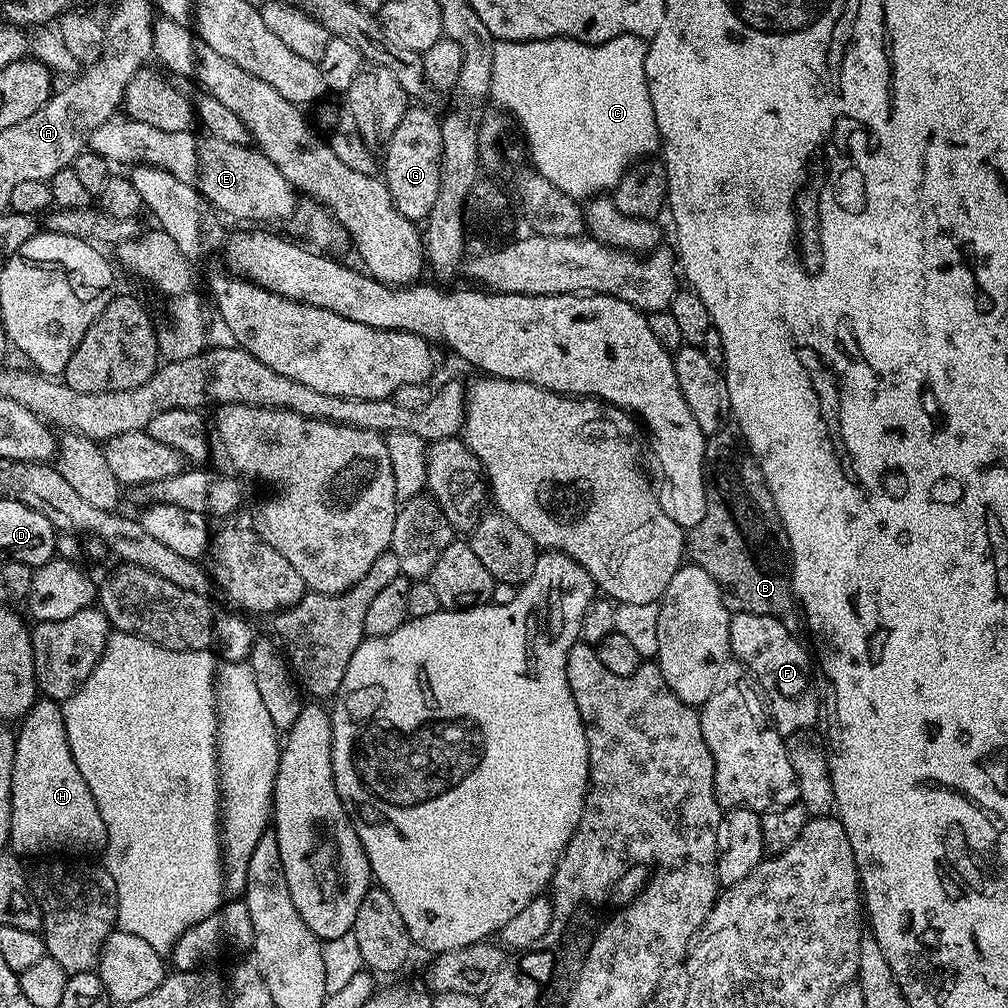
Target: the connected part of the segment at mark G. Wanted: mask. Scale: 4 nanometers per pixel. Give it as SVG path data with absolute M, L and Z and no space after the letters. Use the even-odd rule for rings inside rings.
M409 107L398 122L398 130L386 141L388 153L382 156L382 179L390 190L394 206L413 222L427 221L440 193L440 159L442 158L441 117L428 108Z

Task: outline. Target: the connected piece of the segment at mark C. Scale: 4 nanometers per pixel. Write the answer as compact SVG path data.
M619 36L605 44L583 44L577 40L498 40L492 45L492 91L491 99L497 100L514 119L520 123L524 131L524 140L528 143L528 152L532 155L531 167L546 178L558 190L568 196L591 198L615 189L624 173L636 163L661 151L660 131L654 118L654 106L650 102L650 90L646 86L646 54L648 45L643 36Z

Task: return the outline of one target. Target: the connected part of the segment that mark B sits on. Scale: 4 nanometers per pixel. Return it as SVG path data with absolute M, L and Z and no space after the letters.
M721 430L705 439L702 492L706 498L706 518L702 518L702 522L698 522L698 526L687 533L686 552L690 557L691 563L697 564L702 570L706 570L706 574L710 574L710 578L714 578L714 582L718 582L720 592L724 595L724 604L728 607L729 613L745 612L746 614L766 614L767 616L783 617L785 615L784 612L790 611L792 604L794 605L794 591L792 589L794 565L788 546L788 531L784 529L784 523L780 520L776 503L766 486L766 478L760 469L760 463L757 462L756 457L753 456L743 439L735 431L732 431L733 433L728 431Z

